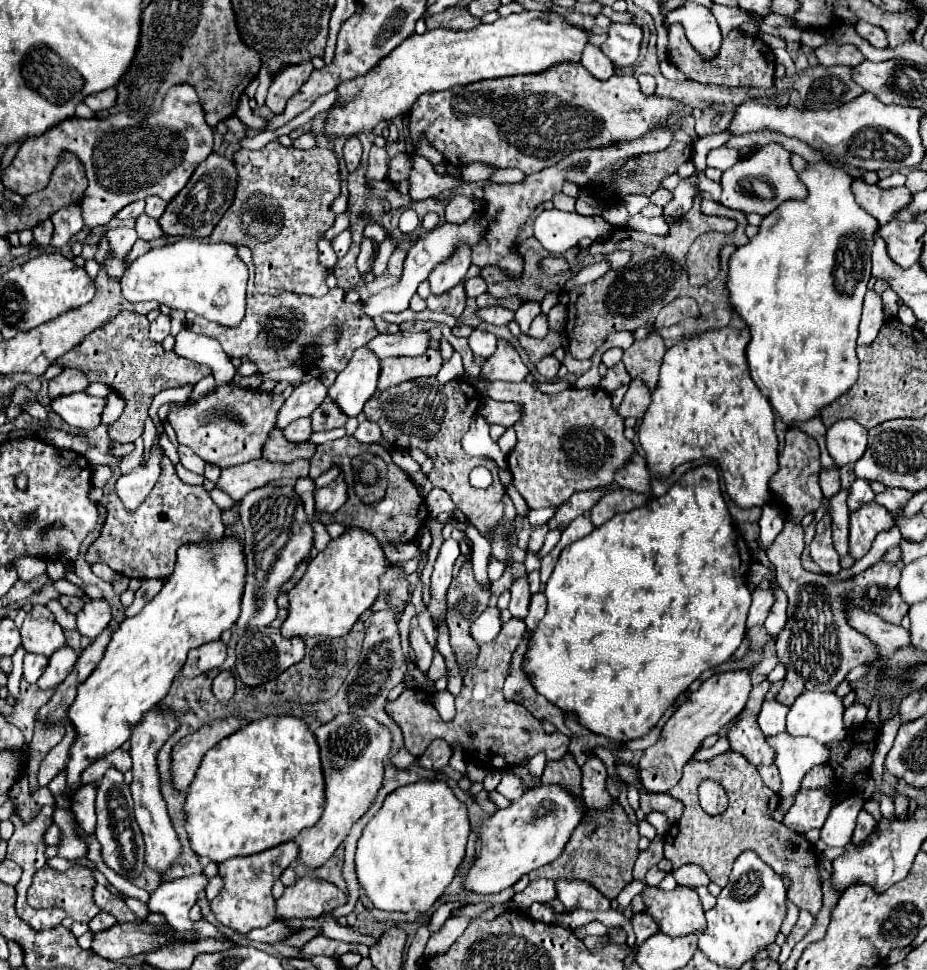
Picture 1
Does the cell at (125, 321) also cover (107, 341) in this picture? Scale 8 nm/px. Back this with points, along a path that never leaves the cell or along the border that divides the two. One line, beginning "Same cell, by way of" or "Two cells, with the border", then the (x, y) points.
Same cell, by way of (108, 336)

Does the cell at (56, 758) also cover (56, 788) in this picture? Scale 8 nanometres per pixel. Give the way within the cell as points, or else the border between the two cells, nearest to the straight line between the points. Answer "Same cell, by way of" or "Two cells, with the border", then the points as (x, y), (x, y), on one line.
Two cells, with the border (47, 787), (48, 783), (60, 771), (66, 770)

